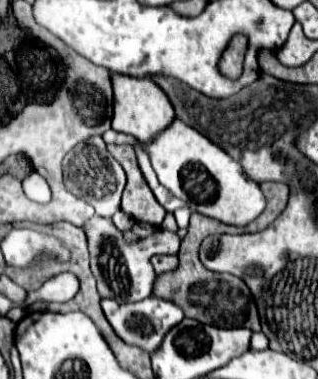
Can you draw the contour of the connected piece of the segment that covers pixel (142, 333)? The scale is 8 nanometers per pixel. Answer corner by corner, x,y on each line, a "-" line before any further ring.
155,295
143,299
141,303
125,303
125,305
119,305
119,303
113,301
113,299
101,299
101,309
103,309
107,321
111,323
111,327
115,329
115,333
117,333
125,343
137,345
137,347
141,347
141,349
145,349
145,351
155,351
155,349
161,345
165,333
167,333
171,327
175,327
177,323
181,323
183,317
185,317
183,309
181,309
177,303
173,303
173,301
169,301
169,299
155,297

